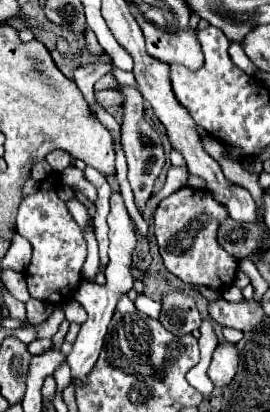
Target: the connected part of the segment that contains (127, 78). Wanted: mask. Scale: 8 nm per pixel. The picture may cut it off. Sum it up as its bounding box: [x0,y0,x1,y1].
[112,65,137,88]

